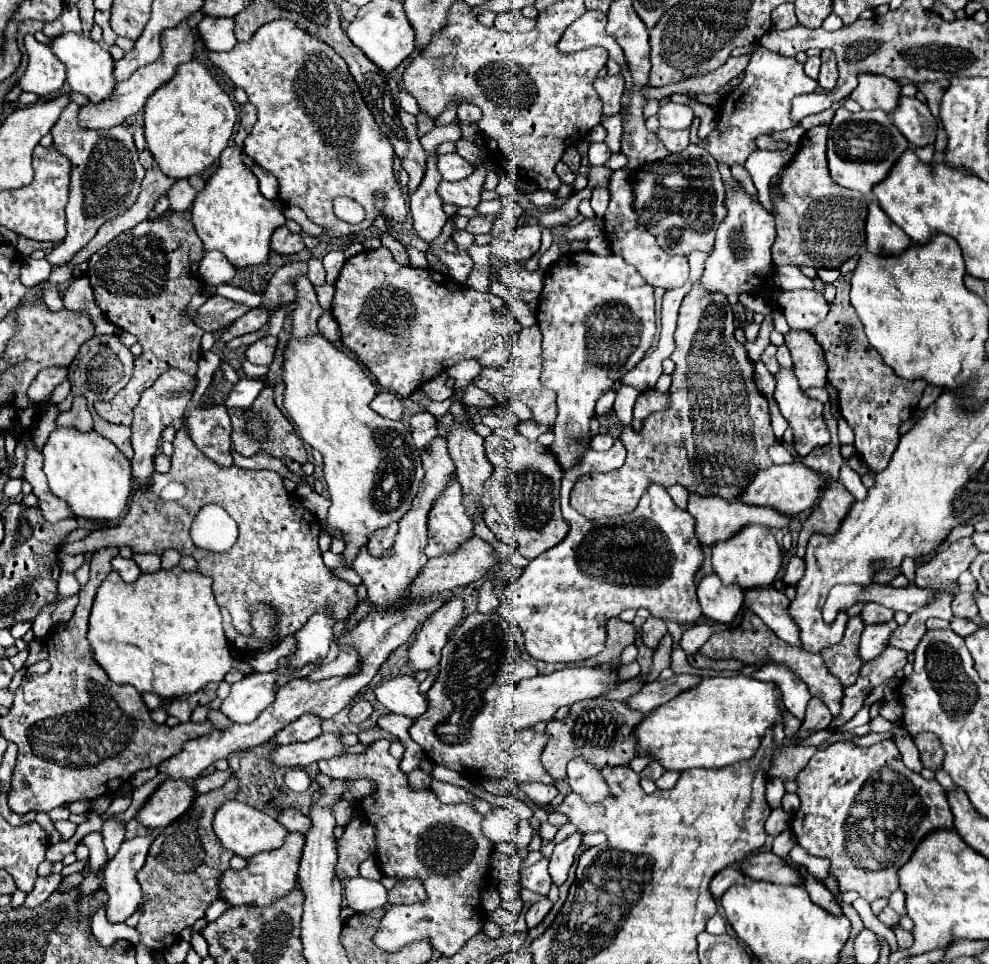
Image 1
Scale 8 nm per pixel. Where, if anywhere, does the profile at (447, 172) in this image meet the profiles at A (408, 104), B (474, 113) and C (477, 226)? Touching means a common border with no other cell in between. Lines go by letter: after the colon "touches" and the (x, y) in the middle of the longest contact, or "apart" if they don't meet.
A: apart
B: apart
C: apart

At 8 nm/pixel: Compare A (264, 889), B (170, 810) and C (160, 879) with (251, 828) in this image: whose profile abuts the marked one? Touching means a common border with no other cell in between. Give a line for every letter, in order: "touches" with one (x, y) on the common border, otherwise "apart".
A: touches (270, 850)
B: apart
C: touches (215, 832)

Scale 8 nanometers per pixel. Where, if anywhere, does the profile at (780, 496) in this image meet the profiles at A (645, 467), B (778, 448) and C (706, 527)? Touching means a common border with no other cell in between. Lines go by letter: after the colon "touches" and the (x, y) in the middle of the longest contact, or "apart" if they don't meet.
A: touches (753, 478)
B: touches (783, 464)
C: touches (765, 506)

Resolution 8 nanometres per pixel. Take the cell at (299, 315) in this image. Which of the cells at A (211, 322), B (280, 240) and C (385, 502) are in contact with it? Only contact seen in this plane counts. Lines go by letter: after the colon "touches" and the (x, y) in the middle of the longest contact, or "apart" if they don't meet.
A: apart
B: apart
C: touches (304, 337)

